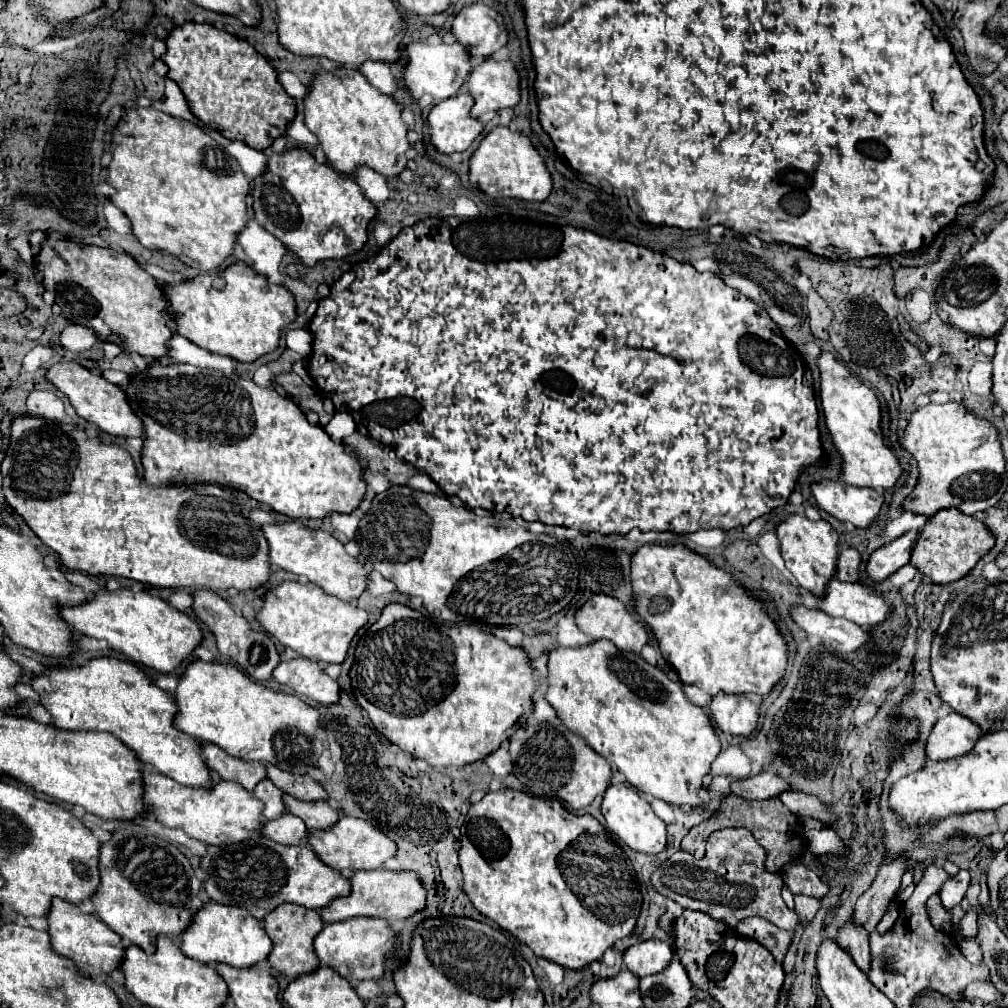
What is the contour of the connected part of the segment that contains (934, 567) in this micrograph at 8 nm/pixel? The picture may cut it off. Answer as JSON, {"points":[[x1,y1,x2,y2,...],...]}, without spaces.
{"points":[[942,509,930,517,930,521,920,529,920,537,912,549,910,563,924,573,934,583,950,583,966,577,980,557,984,557,996,539,992,531,978,519,960,513,960,509]]}

